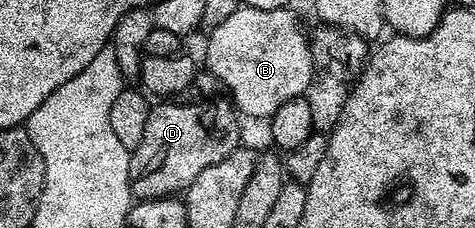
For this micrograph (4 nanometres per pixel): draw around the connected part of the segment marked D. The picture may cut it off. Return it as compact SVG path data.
M165 100L160 104L154 105L149 112L147 120L147 128L143 132L143 140L139 140L139 144L131 151L129 159L129 181L131 183L131 194L134 199L144 200L146 198L167 198L170 196L180 195L188 190L189 185L195 180L195 176L199 176L199 172L203 172L203 168L211 168L211 164L219 164L219 160L227 160L227 156L231 156L233 150L238 149L241 138L241 130L237 127L237 118L239 119L238 111L235 109L232 101L224 100L225 102L217 102L221 100L209 100L206 106L180 106L180 101Z

